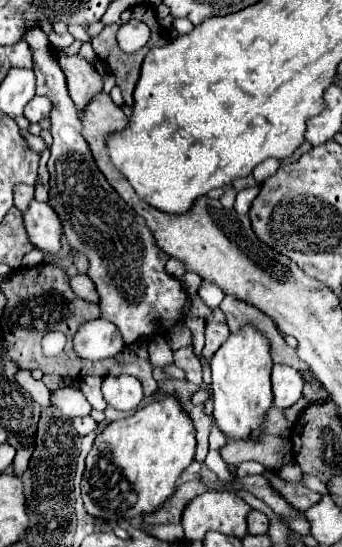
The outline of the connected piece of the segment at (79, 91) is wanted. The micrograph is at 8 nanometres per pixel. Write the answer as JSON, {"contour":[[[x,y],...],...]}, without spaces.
{"contour":[[[60,56],[58,62],[66,74],[66,82],[70,82],[70,98],[78,112],[84,112],[84,108],[102,92],[102,76],[80,56]]]}

